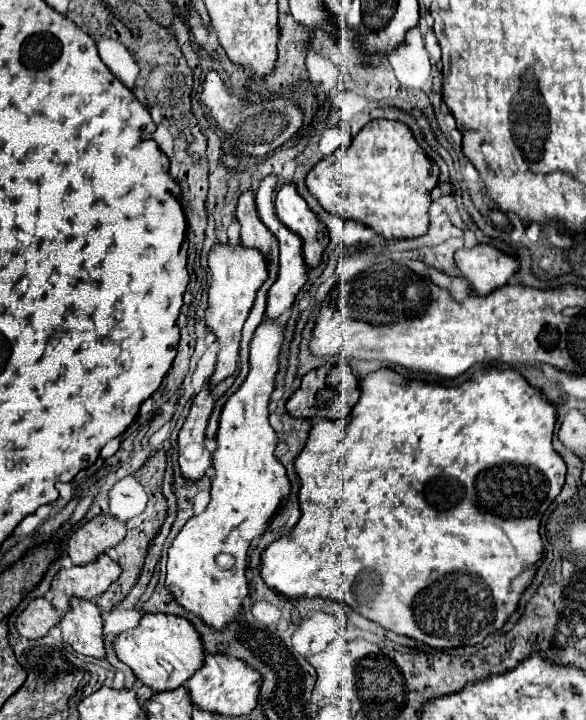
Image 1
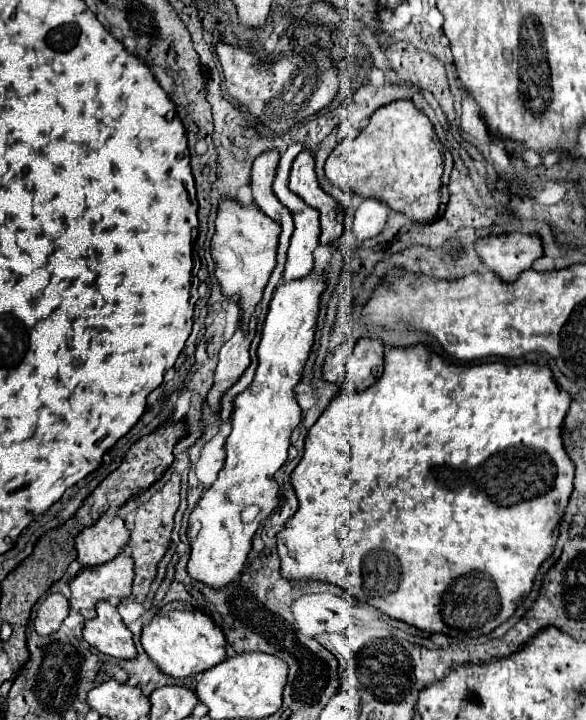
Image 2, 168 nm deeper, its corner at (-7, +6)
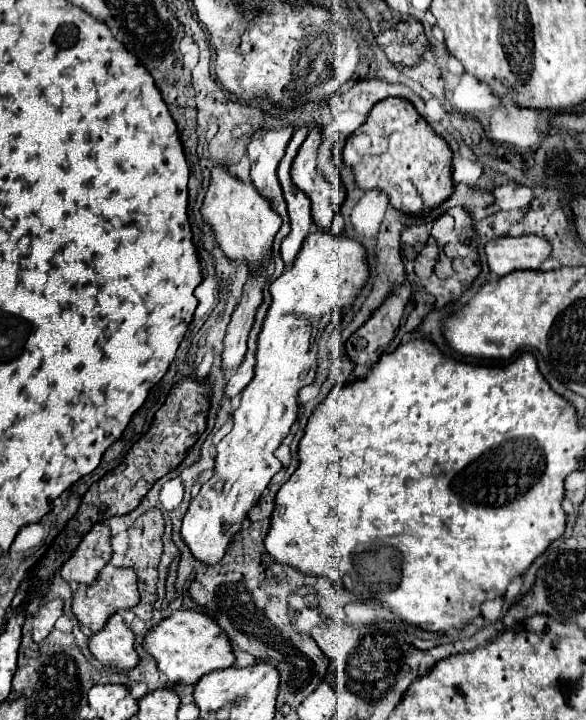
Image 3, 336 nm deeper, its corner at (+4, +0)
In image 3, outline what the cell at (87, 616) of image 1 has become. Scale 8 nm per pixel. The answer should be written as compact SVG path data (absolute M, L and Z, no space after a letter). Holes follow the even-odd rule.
M118 613L108 619L102 631L94 633L90 651L106 667L134 669L140 663L140 655L134 649L134 631Z

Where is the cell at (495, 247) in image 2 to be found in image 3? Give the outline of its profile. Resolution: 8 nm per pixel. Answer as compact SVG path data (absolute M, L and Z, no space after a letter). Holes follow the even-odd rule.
M522 235L522 237L498 237L486 247L488 267L492 273L504 277L520 269L540 269L550 257L550 243L542 235Z

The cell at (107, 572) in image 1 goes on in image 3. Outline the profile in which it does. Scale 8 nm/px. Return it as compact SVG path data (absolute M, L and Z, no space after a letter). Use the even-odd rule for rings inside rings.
M106 565L102 575L112 575L112 581L100 579L104 593L96 597L86 597L86 587L78 587L74 591L72 613L76 615L78 623L88 625L92 631L100 631L102 625L110 619L110 615L118 613L120 609L132 609L140 601L140 593L136 589L136 573L134 569L112 567Z

